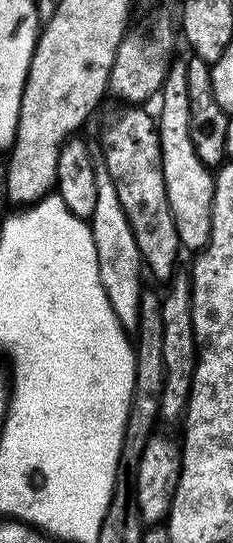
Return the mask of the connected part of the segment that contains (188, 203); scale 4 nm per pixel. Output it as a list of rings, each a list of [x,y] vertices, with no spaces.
[[[174,59],[159,93],[161,113],[156,113],[157,133],[161,139],[163,158],[163,182],[167,182],[167,202],[175,218],[175,234],[179,234],[182,249],[190,248],[193,254],[207,246],[213,229],[214,173],[195,154],[189,133],[189,103],[187,102],[187,63]]]

